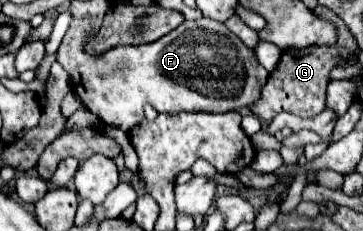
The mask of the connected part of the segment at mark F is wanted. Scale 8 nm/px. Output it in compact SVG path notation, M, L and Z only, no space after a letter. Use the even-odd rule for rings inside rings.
M83 18L83 20L73 20L63 42L61 42L61 52L57 52L57 62L69 72L71 76L71 82L73 82L73 90L77 92L77 96L81 98L83 106L93 112L101 122L105 122L107 126L113 126L113 128L119 128L123 132L127 132L131 126L139 124L143 120L143 104L149 102L151 106L155 106L157 112L167 112L167 114L179 114L179 112L231 112L231 110L239 110L243 106L251 106L251 102L259 100L259 94L261 94L261 88L263 88L263 82L267 82L267 70L257 62L255 58L255 52L251 48L247 48L237 36L233 36L231 30L227 30L223 24L219 22L211 22L209 18L199 18L199 20L193 20L193 22L183 22L179 28L175 28L173 32L169 32L167 36L159 38L157 42L151 42L151 44L143 44L143 46L119 46L115 50L109 50L107 54L101 54L101 56L89 56L81 50L85 38L91 38L94 36L91 24L89 24L89 18Z

